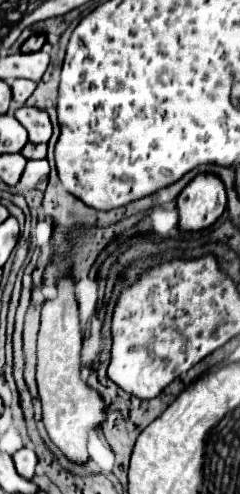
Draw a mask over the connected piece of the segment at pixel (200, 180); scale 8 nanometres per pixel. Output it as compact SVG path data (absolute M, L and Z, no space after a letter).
M200 174L178 196L178 228L198 232L214 224L224 210L224 184L212 174Z

